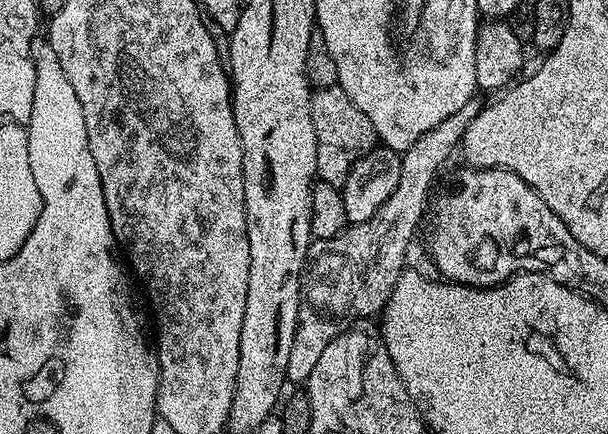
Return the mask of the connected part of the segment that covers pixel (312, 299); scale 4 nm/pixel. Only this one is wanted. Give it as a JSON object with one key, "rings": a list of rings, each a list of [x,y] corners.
{"rings":[[[472,98],[469,102],[465,102],[465,106],[461,106],[461,110],[457,110],[457,114],[449,114],[449,118],[445,118],[445,122],[441,122],[441,126],[433,126],[433,130],[429,130],[429,134],[421,134],[421,138],[417,138],[417,142],[413,142],[413,146],[409,146],[407,152],[402,153],[403,165],[401,166],[401,182],[397,182],[397,190],[393,190],[393,194],[389,196],[389,202],[385,202],[385,206],[381,206],[377,210],[377,214],[373,214],[373,218],[369,218],[369,222],[361,222],[360,224],[353,224],[344,228],[339,236],[334,236],[328,240],[315,240],[311,247],[307,249],[307,263],[303,270],[303,279],[299,285],[299,295],[301,297],[299,302],[299,325],[295,331],[293,338],[293,346],[289,349],[289,366],[287,367],[287,379],[293,385],[302,385],[309,378],[309,374],[313,370],[313,366],[317,366],[317,358],[321,358],[321,353],[325,351],[325,346],[329,346],[329,342],[333,342],[333,338],[337,338],[337,334],[341,334],[348,326],[358,320],[366,320],[368,318],[375,318],[382,313],[383,307],[387,304],[387,299],[393,294],[393,290],[397,286],[397,282],[401,278],[401,274],[405,270],[403,264],[407,260],[407,251],[411,248],[411,239],[415,236],[415,231],[419,228],[419,222],[424,221],[425,211],[429,206],[429,196],[427,194],[431,190],[431,186],[435,182],[435,174],[439,167],[450,158],[451,155],[456,155],[457,149],[462,145],[463,135],[469,126],[469,122],[473,122],[473,118],[477,118],[479,109],[481,107],[478,99]]]}

